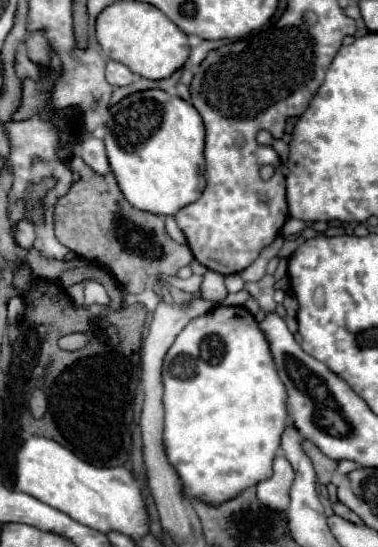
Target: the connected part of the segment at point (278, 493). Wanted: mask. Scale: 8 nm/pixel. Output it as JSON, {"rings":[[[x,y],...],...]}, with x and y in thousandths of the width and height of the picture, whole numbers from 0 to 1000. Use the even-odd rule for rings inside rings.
{"rings":[[[733,834],[722,845],[722,870],[680,885],[685,918],[712,932],[733,932],[754,940],[765,929],[765,896],[770,896],[775,874],[780,867],[765,841],[749,834]]]}

